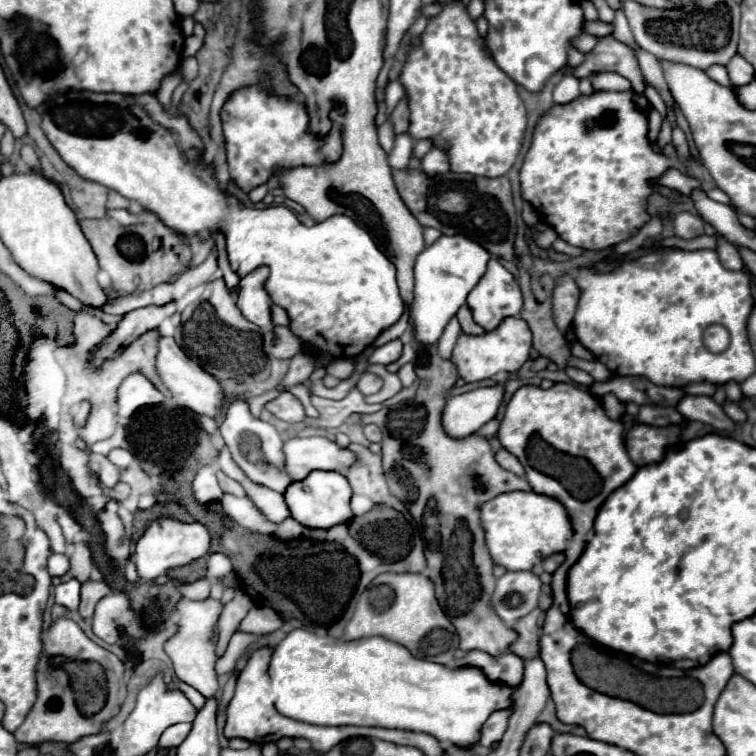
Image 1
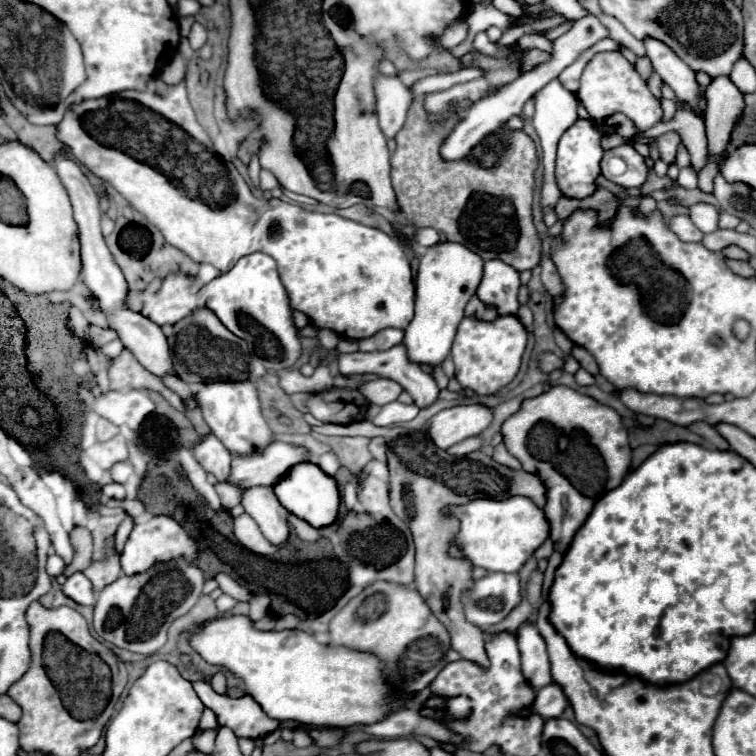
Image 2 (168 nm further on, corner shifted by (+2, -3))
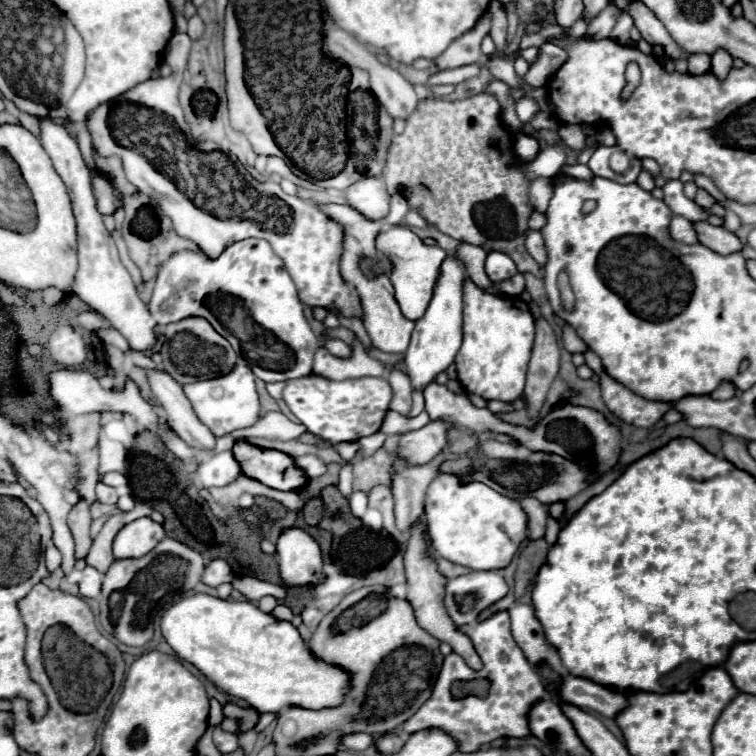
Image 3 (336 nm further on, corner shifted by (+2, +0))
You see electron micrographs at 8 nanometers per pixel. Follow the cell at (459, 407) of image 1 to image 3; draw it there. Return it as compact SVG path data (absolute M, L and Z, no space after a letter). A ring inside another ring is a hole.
M433 420L421 430L403 434L399 438L397 458L403 458L407 466L421 466L421 464L431 462L447 444L445 428L447 428L445 422Z

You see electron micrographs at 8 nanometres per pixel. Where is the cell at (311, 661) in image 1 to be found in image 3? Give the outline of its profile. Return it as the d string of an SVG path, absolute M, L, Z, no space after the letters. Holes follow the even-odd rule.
M183 593L163 610L161 634L181 660L193 664L221 692L249 702L257 712L279 712L289 704L301 704L301 708L327 708L345 700L345 684L349 684L349 676L345 676L341 668L329 668L329 664L313 660L313 656L309 656L309 646L301 640L291 622L277 620L251 602L221 600L203 593Z

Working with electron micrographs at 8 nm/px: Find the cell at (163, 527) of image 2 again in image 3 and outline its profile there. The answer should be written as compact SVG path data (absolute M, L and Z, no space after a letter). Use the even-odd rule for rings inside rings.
M139 518L125 524L115 540L113 540L113 556L117 560L123 558L141 558L151 552L165 538L165 530L161 524L151 518Z

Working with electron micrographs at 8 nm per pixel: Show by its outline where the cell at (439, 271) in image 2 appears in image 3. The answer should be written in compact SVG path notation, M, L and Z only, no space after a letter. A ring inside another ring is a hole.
M449 256L441 266L441 280L437 280L433 300L421 320L415 322L415 330L411 336L411 344L405 352L405 374L411 378L411 386L415 390L425 390L431 382L435 382L437 374L445 372L455 354L461 348L463 332L461 332L461 308L463 308L463 282L465 282L465 266L457 256Z

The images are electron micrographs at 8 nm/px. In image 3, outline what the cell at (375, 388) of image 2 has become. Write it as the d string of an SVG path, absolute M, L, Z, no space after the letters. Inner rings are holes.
M391 370L389 374L389 384L393 388L393 404L391 404L391 410L403 414L403 416L409 416L411 412L411 382L409 382L409 376L401 370Z

